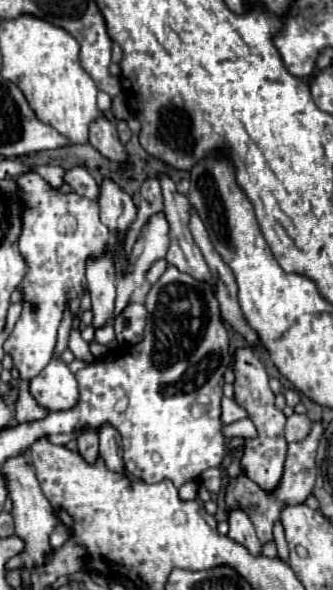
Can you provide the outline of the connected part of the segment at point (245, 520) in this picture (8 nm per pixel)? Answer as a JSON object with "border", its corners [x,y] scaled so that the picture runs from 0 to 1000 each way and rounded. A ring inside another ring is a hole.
{"border":[[[703,859],[691,863],[691,873],[685,873],[685,886],[691,886],[691,914],[751,927],[751,934],[763,934],[763,941],[781,937],[781,917],[769,910],[769,900],[763,900],[763,890],[751,883],[751,876],[739,873],[739,866],[727,859]]]}

